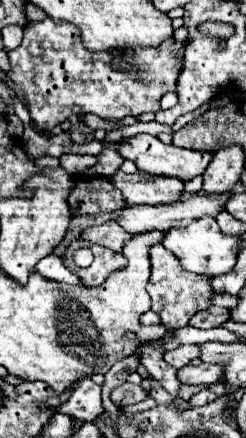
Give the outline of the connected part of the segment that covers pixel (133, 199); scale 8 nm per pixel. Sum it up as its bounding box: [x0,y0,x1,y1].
[108,171,184,205]

